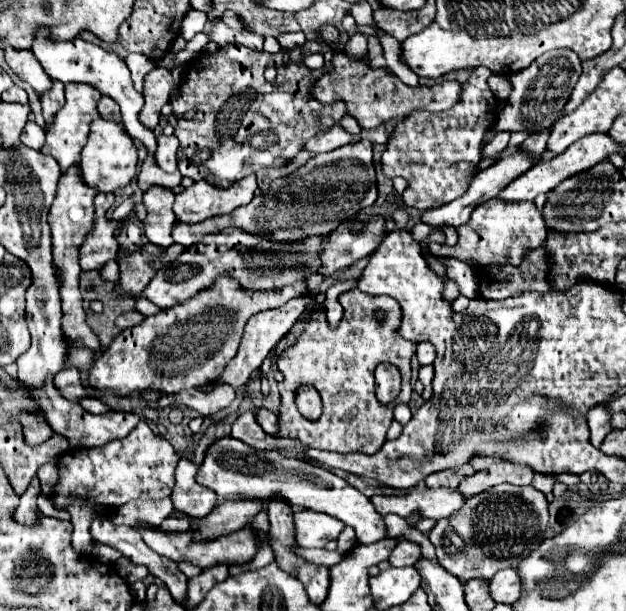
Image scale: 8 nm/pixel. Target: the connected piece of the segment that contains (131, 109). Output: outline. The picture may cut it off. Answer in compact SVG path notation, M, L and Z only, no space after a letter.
M41 27L37 31L37 39L33 41L33 47L31 51L35 53L37 61L43 65L45 73L51 77L51 79L57 79L61 83L87 83L91 87L95 87L101 95L107 95L111 97L119 109L121 109L121 117L123 117L123 125L125 125L125 131L129 137L133 139L139 139L147 153L155 153L157 149L157 135L155 131L143 127L137 119L141 107L143 107L143 99L141 95L135 91L133 87L133 81L131 81L131 73L125 65L125 61L115 55L115 53L109 53L105 49L101 49L99 45L93 45L93 43L87 43L83 41L81 37L73 39L73 41L51 41L49 39L49 31L45 27Z

